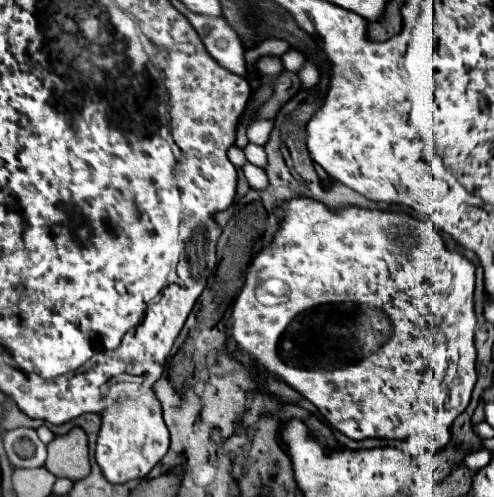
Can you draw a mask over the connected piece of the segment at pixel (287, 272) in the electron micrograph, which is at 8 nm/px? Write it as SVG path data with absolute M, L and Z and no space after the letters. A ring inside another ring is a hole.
M294 198L294 200L290 200L290 202L284 202L282 208L284 208L284 212L286 212L286 218L284 218L284 222L282 222L280 232L276 232L276 236L274 236L274 240L270 242L270 246L266 246L266 248L254 258L254 262L250 264L248 274L246 274L246 284L244 284L242 292L238 294L238 298L236 298L236 302L234 302L234 308L232 308L232 338L236 340L236 344L238 344L242 350L246 350L246 352L252 356L252 360L256 360L258 364L262 364L262 366L264 366L266 370L270 370L272 374L278 374L284 382L288 382L292 388L296 388L300 394L304 394L312 404L316 404L316 408L320 410L320 414L322 414L336 430L340 430L342 434L346 434L346 436L352 438L352 440L364 440L364 438L404 440L406 436L416 434L416 432L412 432L412 428L432 428L432 424L436 424L436 436L444 436L444 432L448 432L448 436L450 436L450 426L452 426L454 418L466 410L466 406L468 406L468 402L470 402L472 388L474 388L474 384L476 384L476 370L474 370L474 360L476 360L476 350L474 350L474 326L476 326L476 316L474 316L474 266L472 266L462 254L458 254L458 252L448 252L446 246L444 246L444 242L442 242L442 238L440 238L440 234L436 232L436 228L434 228L430 222L426 222L426 220L414 220L414 218L410 218L408 214L400 214L400 212L380 212L380 210L364 210L364 208L354 208L354 206L352 206L352 208L344 208L344 210L340 210L340 212L332 212L332 210L328 210L324 204L320 204L320 202L316 202L316 200L308 200L308 198ZM270 278L276 278L276 280L282 280L282 282L284 282L284 286L288 288L288 298L286 298L286 300L280 300L280 302L274 304L274 306L264 306L264 304L260 304L260 302L256 300L256 288L258 288L260 282L270 280Z

